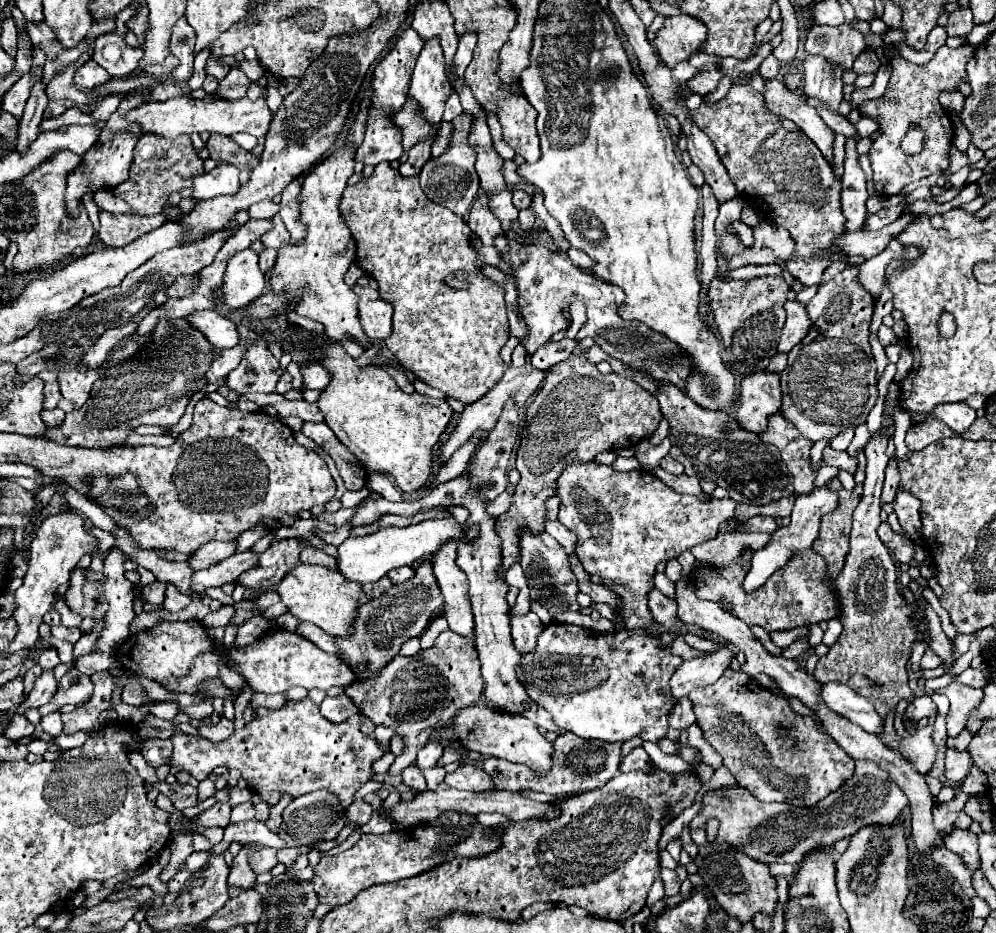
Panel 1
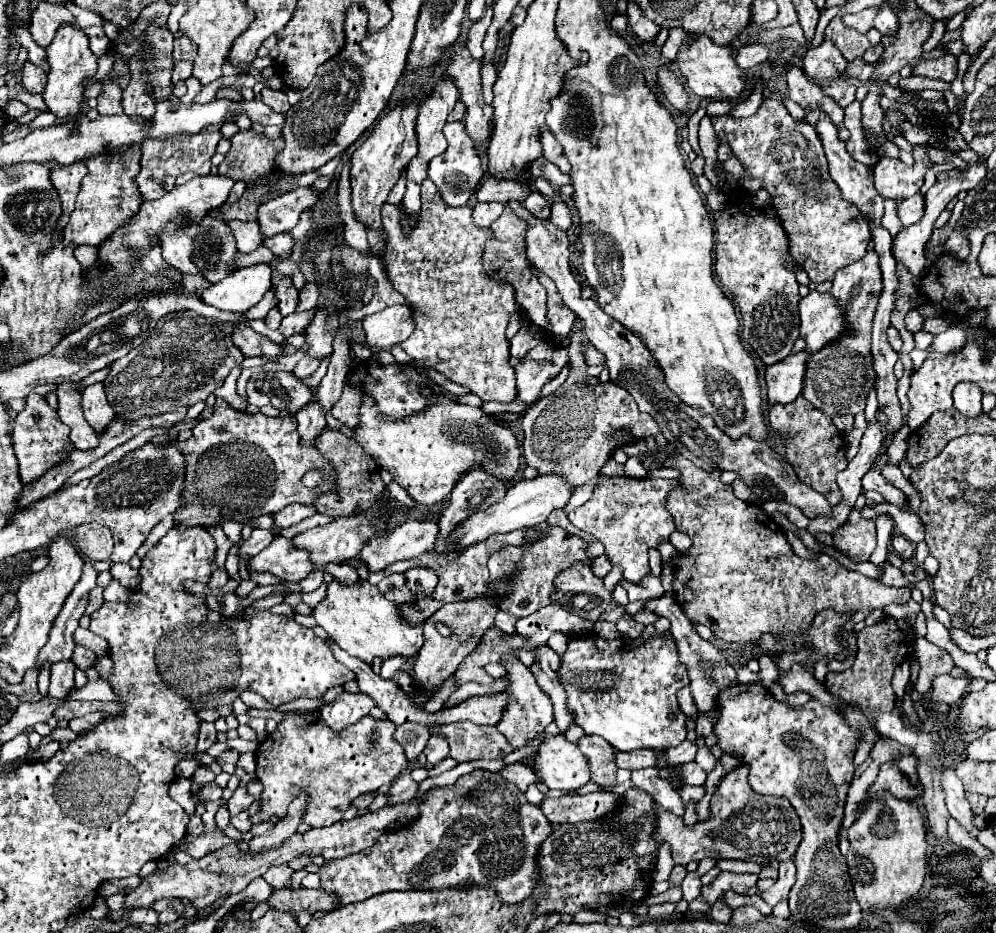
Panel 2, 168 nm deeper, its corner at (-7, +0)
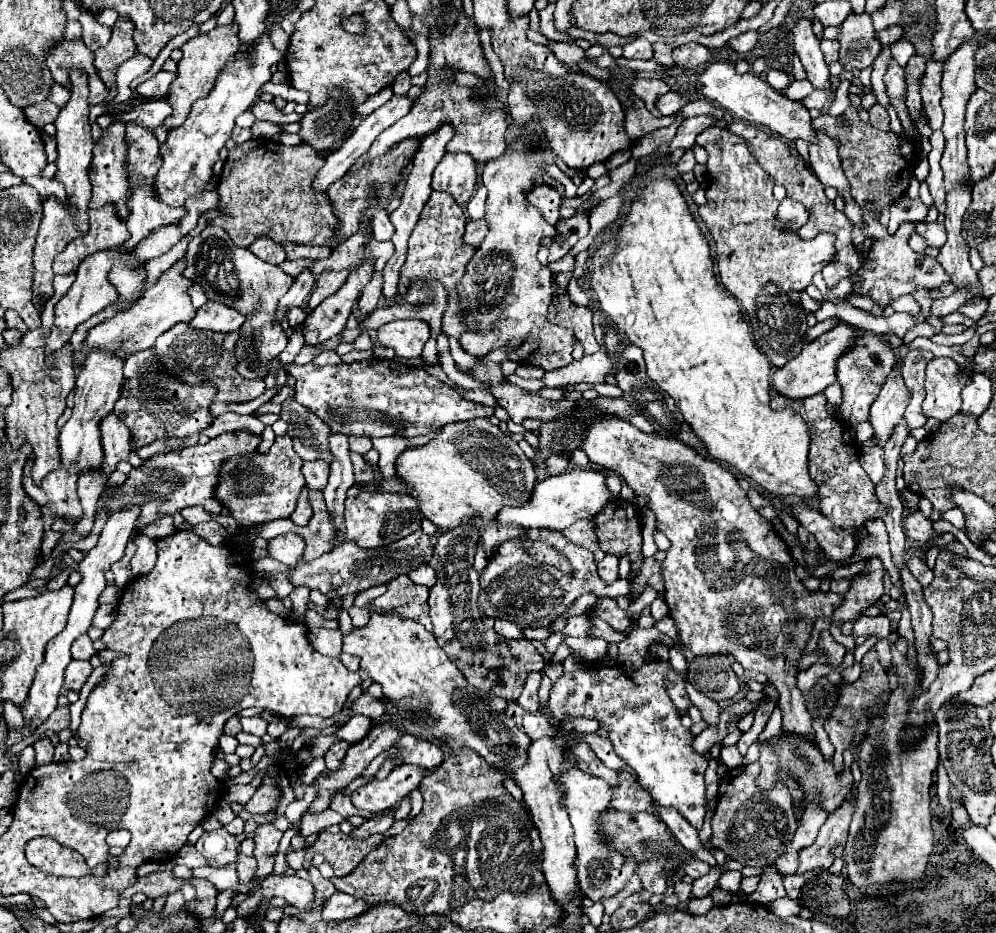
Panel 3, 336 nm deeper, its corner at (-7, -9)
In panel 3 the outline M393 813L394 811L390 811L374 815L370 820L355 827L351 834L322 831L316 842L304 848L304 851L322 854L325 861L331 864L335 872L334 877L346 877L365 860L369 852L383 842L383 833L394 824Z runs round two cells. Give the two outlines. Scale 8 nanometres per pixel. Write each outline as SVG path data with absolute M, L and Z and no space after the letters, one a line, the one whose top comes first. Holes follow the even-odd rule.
M390 811L390 813L381 813L378 816L374 815L370 820L355 827L350 834L351 838L367 839L368 836L372 836L373 834L383 835L394 824L393 813L394 811Z
M322 831L312 846L304 848L304 851L310 851L322 854L325 861L331 864L334 870L334 877L343 878L351 874L367 854L372 852L383 842L384 836L373 834L367 839L353 839L350 834L339 832L331 834Z

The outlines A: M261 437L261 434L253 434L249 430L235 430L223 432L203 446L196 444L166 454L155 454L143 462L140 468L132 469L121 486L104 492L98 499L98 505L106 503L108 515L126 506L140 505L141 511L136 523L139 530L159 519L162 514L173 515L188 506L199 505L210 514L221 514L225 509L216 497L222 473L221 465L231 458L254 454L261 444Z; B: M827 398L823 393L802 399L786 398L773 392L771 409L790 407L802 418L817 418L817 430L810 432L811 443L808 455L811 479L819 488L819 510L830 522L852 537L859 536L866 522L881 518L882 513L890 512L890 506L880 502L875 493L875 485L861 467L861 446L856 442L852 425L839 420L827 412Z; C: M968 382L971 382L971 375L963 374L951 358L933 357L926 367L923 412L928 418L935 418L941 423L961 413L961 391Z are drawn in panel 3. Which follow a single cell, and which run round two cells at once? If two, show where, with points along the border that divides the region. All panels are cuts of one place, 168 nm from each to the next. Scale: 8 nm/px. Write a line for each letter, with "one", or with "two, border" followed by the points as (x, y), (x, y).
A: one
B: one
C: one

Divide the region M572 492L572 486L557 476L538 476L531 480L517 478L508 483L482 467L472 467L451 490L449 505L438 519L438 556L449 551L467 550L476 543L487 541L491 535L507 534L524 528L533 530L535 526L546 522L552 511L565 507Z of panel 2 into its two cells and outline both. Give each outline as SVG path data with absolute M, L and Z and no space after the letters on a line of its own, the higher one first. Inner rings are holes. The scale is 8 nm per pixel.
M472 467L458 480L451 490L449 505L438 519L438 556L449 552L445 547L445 538L459 522L477 511L489 508L505 498L509 483L494 477L482 467Z
M545 475L526 480L517 478L509 483L505 498L498 503L491 504L483 511L477 511L459 522L456 527L446 535L445 547L450 552L460 552L469 549L476 543L487 541L491 535L507 534L520 529L533 528L546 519L552 511L565 507L571 498L572 486L567 485L562 478L557 476Z

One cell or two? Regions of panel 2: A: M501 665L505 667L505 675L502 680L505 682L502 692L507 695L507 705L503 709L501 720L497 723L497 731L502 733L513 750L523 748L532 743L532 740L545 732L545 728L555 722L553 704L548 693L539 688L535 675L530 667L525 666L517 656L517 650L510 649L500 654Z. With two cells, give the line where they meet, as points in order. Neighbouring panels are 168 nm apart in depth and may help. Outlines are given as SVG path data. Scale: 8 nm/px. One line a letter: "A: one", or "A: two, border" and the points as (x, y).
A: one

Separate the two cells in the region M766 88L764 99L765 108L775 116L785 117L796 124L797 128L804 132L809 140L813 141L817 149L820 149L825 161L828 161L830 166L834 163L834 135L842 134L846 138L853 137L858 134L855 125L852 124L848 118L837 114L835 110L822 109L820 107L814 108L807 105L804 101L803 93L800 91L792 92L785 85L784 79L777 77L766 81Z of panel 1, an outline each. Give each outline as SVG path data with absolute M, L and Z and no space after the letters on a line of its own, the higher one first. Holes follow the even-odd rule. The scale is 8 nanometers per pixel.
M777 77L766 81L765 108L775 116L785 117L796 124L809 140L820 149L830 166L834 163L834 131L822 120L814 107L807 105L803 93L792 92L784 79Z
M820 107L815 108L816 113L822 117L822 120L834 131L835 134L842 134L846 138L853 137L858 134L855 129L855 125L852 124L848 118L837 114L835 110L822 109Z

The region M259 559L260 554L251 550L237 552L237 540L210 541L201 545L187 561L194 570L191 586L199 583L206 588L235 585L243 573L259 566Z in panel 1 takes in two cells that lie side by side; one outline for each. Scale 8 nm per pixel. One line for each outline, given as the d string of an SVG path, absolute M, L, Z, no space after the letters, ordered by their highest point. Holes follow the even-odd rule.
M237 540L232 542L210 541L201 545L187 561L187 564L194 572L209 569L220 563L225 558L237 553Z
M251 550L237 552L225 558L209 569L194 572L191 586L201 583L204 587L222 587L222 585L235 585L243 573L259 566L260 554Z

